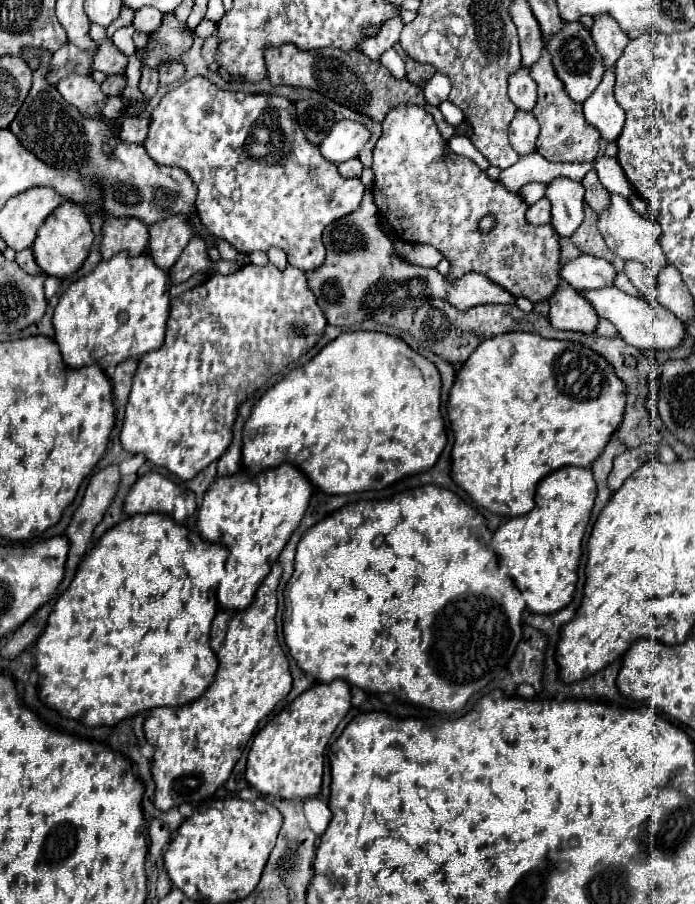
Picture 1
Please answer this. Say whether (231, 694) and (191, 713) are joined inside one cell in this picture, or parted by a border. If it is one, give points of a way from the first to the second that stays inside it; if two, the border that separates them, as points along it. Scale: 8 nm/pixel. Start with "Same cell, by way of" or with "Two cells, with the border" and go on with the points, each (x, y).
Same cell, by way of (211, 699)

